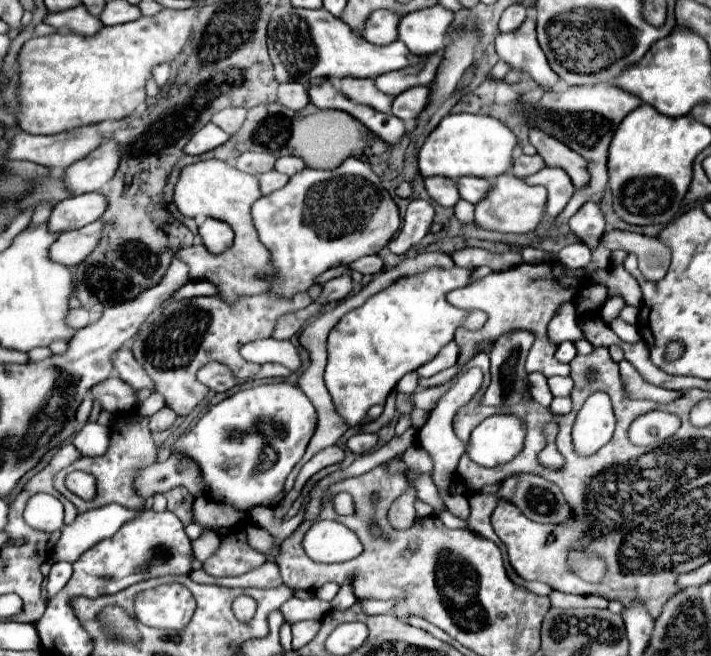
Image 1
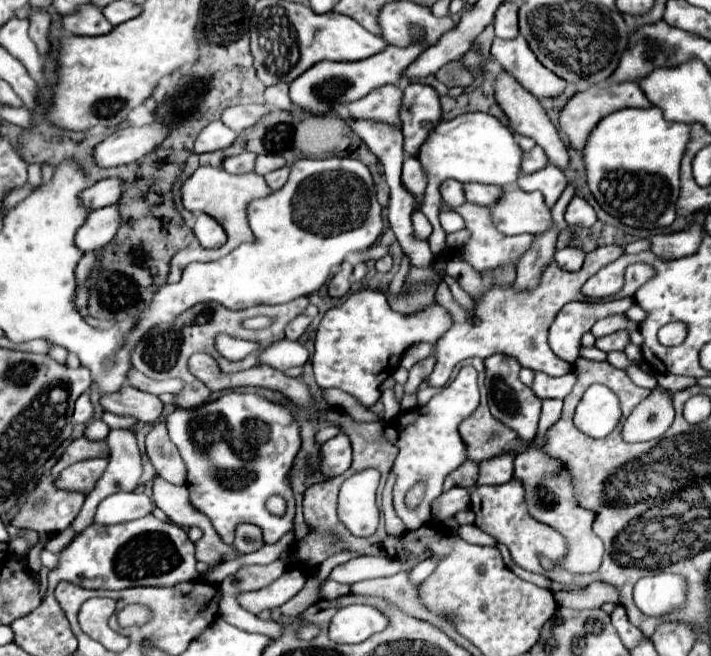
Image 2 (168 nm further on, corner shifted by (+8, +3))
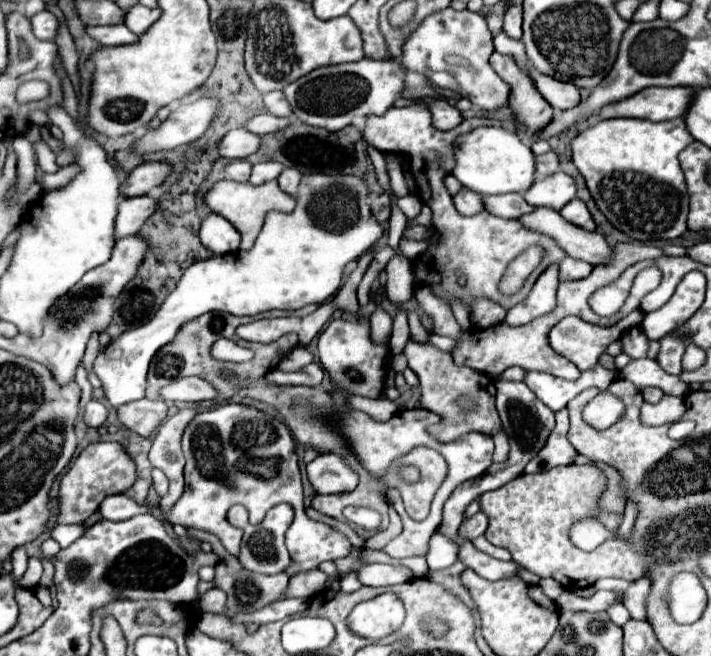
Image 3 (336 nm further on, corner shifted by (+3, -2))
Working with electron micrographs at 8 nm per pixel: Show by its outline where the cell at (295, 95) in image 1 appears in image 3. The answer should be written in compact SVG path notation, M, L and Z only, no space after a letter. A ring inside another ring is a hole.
M270 91L270 93L266 93L264 95L264 103L266 103L268 111L272 115L276 115L276 117L290 117L292 115L290 105L288 105L288 101L286 101L286 97L284 97L282 91Z

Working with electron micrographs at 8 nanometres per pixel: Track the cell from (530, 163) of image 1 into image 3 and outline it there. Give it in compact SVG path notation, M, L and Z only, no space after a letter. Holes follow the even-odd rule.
M554 151L536 155L536 177L546 177L558 171L558 157Z

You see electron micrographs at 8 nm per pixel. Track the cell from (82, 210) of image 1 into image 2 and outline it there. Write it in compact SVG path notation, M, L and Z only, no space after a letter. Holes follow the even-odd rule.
M107 178L101 180L97 184L93 184L91 188L87 188L83 192L83 202L91 208L97 210L101 206L109 206L109 204L117 204L121 198L121 178Z

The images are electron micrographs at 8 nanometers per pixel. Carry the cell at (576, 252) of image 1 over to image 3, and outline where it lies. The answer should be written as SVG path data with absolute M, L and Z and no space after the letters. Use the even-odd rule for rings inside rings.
M566 257L566 259L560 263L560 279L562 279L562 281L588 277L590 271L592 271L592 265L590 265L590 263L584 263L584 261L578 261L578 259L572 259L572 257Z

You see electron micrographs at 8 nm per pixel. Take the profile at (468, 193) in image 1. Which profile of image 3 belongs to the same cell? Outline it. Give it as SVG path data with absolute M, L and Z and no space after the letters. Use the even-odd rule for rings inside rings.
M522 193L512 195L486 195L484 197L484 209L492 215L504 217L504 219L518 219L530 211L534 211L532 205L524 201Z

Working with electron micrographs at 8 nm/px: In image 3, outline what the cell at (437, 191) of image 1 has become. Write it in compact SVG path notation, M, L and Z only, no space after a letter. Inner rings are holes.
M462 189L460 193L454 195L454 203L456 203L456 209L462 213L462 215L476 215L484 209L482 205L482 195L470 191L470 189Z

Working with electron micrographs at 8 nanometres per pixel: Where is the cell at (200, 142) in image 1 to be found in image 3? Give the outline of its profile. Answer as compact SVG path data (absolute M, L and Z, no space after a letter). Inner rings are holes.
M232 129L226 133L218 145L220 157L226 159L244 159L260 147L260 137L246 129Z

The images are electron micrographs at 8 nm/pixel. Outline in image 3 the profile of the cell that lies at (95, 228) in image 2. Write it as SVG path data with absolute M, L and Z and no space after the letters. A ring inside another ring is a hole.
M148 195L120 199L114 237L122 239L126 235L136 235L144 225L144 221L154 213L154 209L156 209L156 199Z

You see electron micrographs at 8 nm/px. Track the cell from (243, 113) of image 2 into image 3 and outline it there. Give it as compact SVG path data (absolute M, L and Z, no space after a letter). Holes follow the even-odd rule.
M264 113L264 115L256 115L254 119L250 119L250 123L246 123L244 129L248 129L250 133L256 133L256 135L266 135L266 133L258 133L258 129L284 129L286 125L290 125L290 119L282 119L282 117L274 117L270 113Z

